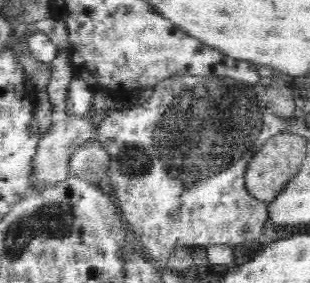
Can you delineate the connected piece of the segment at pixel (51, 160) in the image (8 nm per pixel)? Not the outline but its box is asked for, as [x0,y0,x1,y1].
[36,112,95,183]

